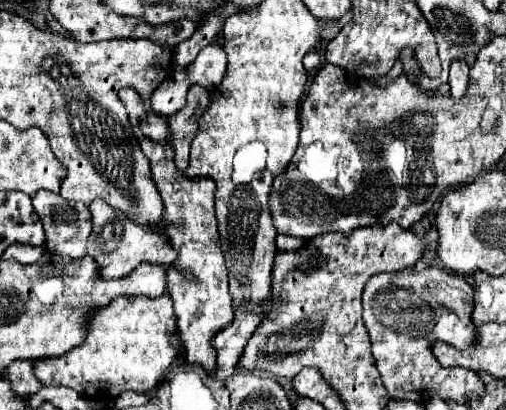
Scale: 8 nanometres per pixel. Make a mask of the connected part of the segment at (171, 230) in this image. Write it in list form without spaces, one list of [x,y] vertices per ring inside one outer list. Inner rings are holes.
[[[121,89],[117,95],[129,113],[133,135],[139,139],[141,151],[151,163],[151,179],[163,199],[161,229],[167,235],[171,247],[179,253],[179,257],[169,269],[169,293],[175,303],[177,331],[185,345],[185,361],[191,365],[201,365],[207,371],[207,375],[215,375],[217,353],[211,345],[211,339],[215,333],[219,333],[223,327],[227,327],[233,321],[229,279],[219,245],[217,219],[215,219],[215,181],[211,177],[181,175],[181,171],[173,161],[175,157],[173,133],[167,131],[167,139],[163,143],[145,137],[141,133],[141,123],[147,121],[147,113],[141,97],[133,89]],[[177,269],[189,269],[195,279],[185,279]]]

